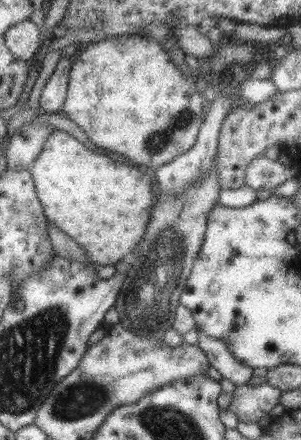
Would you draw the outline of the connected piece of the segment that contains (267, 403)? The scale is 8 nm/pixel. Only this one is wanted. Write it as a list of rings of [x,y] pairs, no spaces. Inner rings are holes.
[[[252,379],[243,386],[235,386],[227,408],[237,415],[238,421],[255,422],[277,404],[281,392],[267,382]]]

